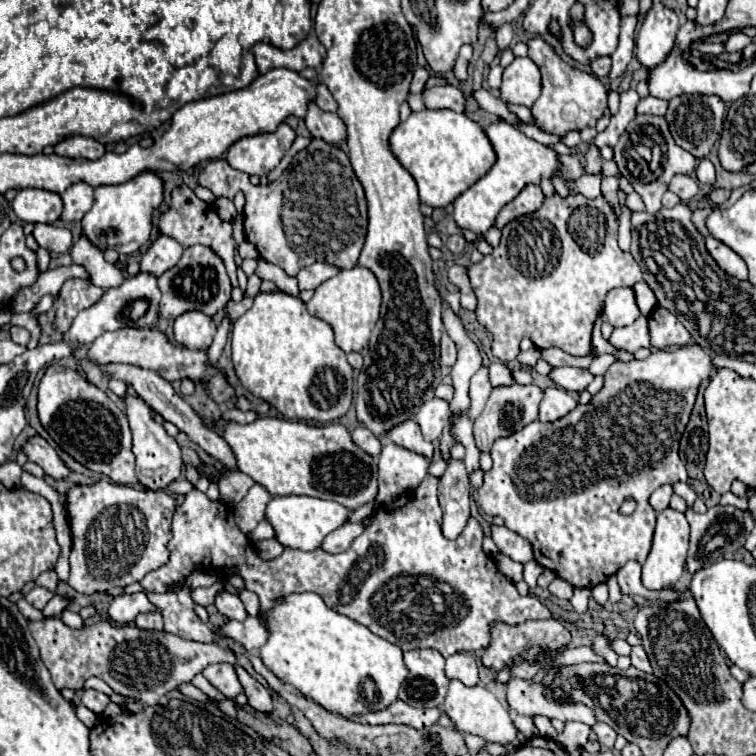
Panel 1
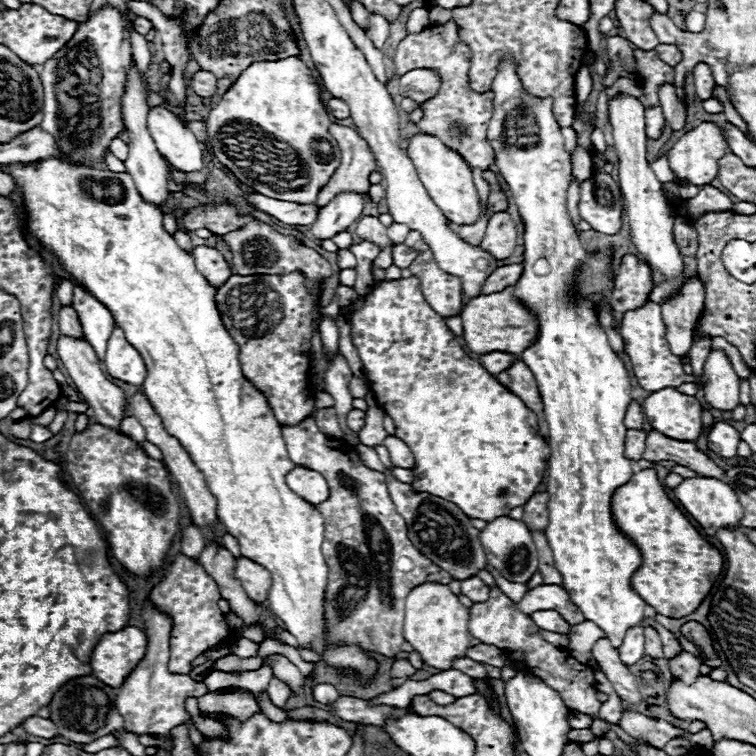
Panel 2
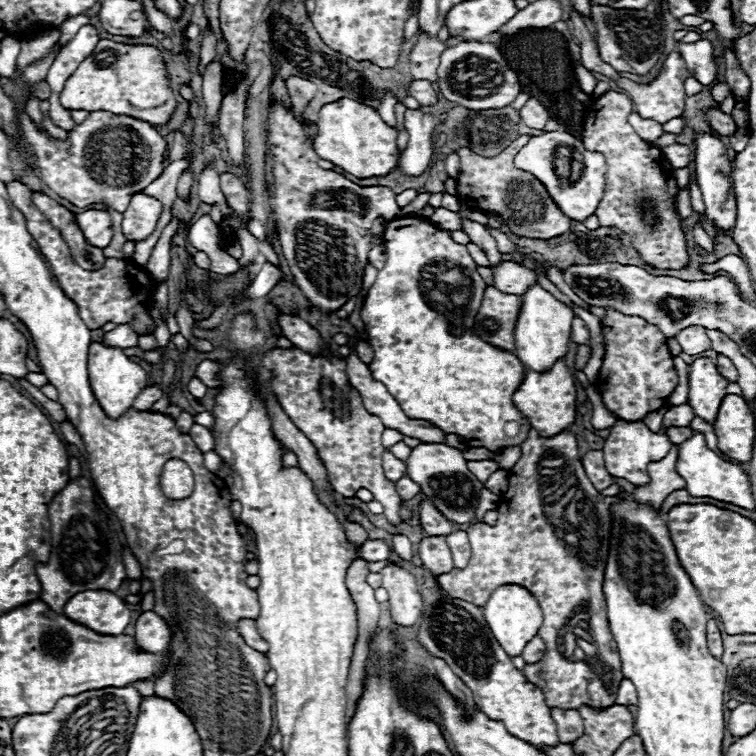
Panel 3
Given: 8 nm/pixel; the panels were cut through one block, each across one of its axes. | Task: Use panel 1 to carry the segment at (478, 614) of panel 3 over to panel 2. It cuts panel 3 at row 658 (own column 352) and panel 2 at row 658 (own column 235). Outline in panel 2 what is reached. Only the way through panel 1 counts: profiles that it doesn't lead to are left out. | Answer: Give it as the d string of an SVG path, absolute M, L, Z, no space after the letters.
M426 582L410 590L404 606L404 638L406 642L422 656L428 666L438 670L450 670L450 664L456 656L464 656L466 648L472 646L468 632L468 610L460 604L458 596L446 584Z

